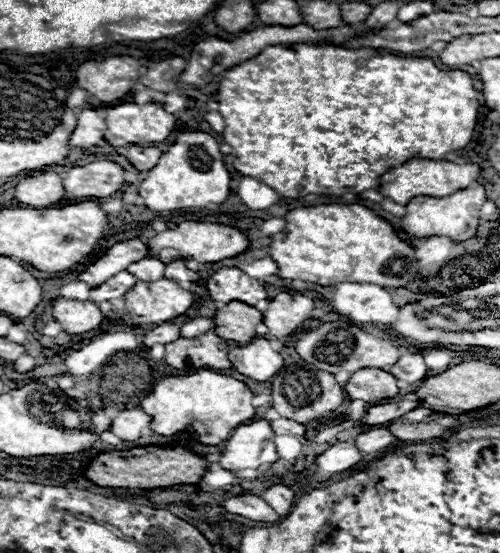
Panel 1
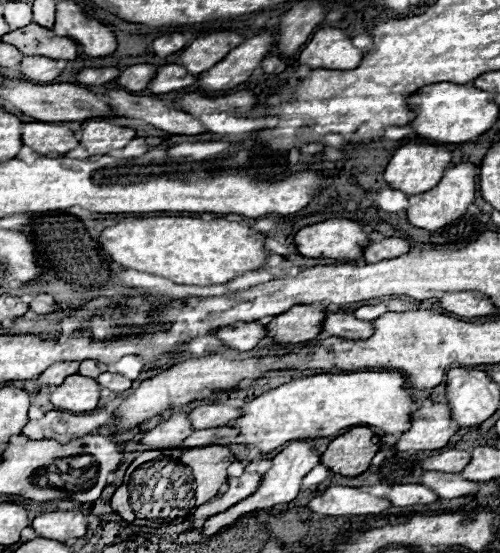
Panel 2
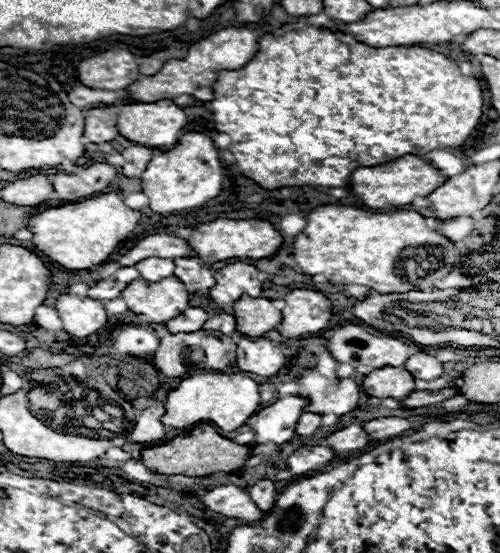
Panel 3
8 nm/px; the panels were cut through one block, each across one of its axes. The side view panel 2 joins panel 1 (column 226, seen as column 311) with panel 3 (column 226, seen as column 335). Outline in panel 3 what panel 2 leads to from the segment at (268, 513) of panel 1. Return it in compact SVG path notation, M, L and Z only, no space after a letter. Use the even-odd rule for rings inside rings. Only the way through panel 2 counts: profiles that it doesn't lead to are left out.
M234 484L218 486L210 492L206 492L202 502L210 510L220 512L228 518L240 518L240 520L254 522L254 520L262 520L262 516L264 516L264 512L256 506L256 502L252 502L250 494Z

